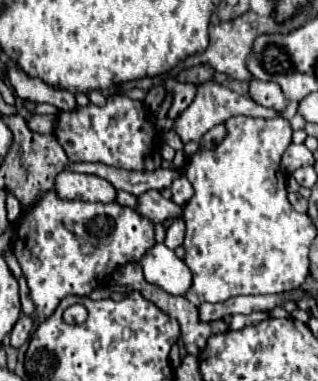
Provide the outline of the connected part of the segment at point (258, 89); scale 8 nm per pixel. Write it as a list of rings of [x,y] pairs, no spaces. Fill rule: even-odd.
[[[252,79],[250,81],[250,97],[264,105],[270,107],[274,111],[284,111],[288,101],[282,93],[282,89],[278,89],[278,85],[274,85],[272,81],[260,81],[260,79]]]

